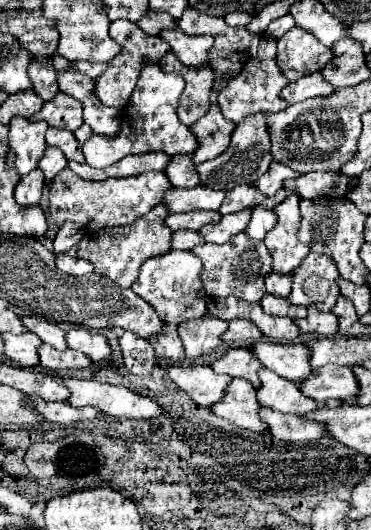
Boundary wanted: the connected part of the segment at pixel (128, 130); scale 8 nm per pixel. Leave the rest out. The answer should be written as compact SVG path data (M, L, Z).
M144 62L144 70L140 72L130 102L126 104L126 108L122 108L124 122L120 124L120 134L116 134L116 138L104 138L104 144L100 144L100 134L94 132L84 142L82 148L86 164L94 168L106 168L130 154L146 154L146 152L164 152L168 156L192 154L198 142L190 132L190 128L184 126L176 114L182 90L184 90L184 78L176 74L164 74L158 62Z

